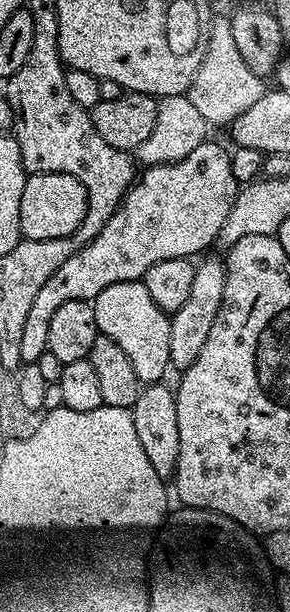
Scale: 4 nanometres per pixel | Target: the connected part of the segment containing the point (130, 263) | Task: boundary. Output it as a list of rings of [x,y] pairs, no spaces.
[[[205,141],[204,143],[197,145],[196,149],[192,150],[192,153],[189,153],[186,157],[184,157],[182,160],[178,160],[175,163],[170,164],[156,164],[154,166],[147,166],[145,170],[143,170],[144,173],[142,175],[139,174],[137,176],[136,182],[133,187],[128,188],[126,191],[126,196],[122,199],[121,203],[119,203],[118,207],[114,212],[112,213],[112,217],[108,217],[108,221],[104,225],[104,229],[100,229],[100,233],[96,233],[96,237],[92,237],[92,241],[88,241],[85,243],[79,251],[76,253],[72,253],[72,257],[68,257],[68,261],[64,261],[64,265],[60,265],[60,269],[56,269],[56,273],[52,273],[52,277],[48,277],[48,281],[44,281],[43,287],[40,288],[40,293],[36,293],[35,299],[32,300],[32,310],[28,313],[28,318],[24,321],[24,333],[22,334],[22,338],[20,340],[20,357],[22,358],[22,363],[37,363],[38,358],[40,357],[40,353],[44,353],[47,351],[46,346],[48,345],[48,324],[52,322],[52,313],[56,313],[56,309],[60,309],[60,305],[64,305],[67,303],[67,301],[76,301],[77,299],[85,299],[87,301],[92,301],[94,298],[96,298],[101,291],[104,289],[108,289],[108,285],[116,285],[120,281],[132,281],[133,279],[141,280],[143,275],[146,275],[148,273],[148,269],[152,269],[152,265],[157,265],[160,261],[168,261],[169,259],[190,259],[191,257],[195,257],[194,255],[201,256],[203,253],[201,251],[206,251],[209,249],[210,246],[213,245],[215,242],[216,244],[219,242],[220,236],[222,234],[222,230],[224,229],[224,221],[228,221],[228,213],[232,209],[232,205],[236,201],[236,197],[238,196],[238,192],[240,190],[240,185],[236,181],[236,177],[232,177],[232,165],[230,164],[230,151],[227,150],[227,148],[222,148],[220,144],[218,143],[212,143],[212,141]]]

